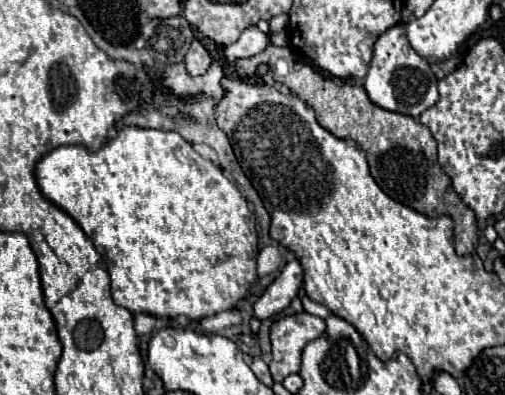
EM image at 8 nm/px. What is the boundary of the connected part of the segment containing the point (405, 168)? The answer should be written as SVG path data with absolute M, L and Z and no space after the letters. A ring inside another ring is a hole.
M269 45L263 53L249 57L247 63L257 67L259 63L267 63L271 67L273 79L277 83L287 85L291 91L295 91L297 97L301 97L305 103L309 103L315 113L321 127L335 133L341 139L353 139L359 143L359 147L367 155L367 163L371 169L371 175L375 183L395 201L415 207L415 211L437 217L437 215L449 215L455 221L455 249L459 255L473 253L475 243L479 239L477 219L475 213L461 201L461 197L455 193L449 175L441 169L437 161L437 141L433 139L431 131L421 125L417 119L401 113L391 113L367 97L367 91L361 85L351 85L345 81L333 81L329 77L323 77L319 71L315 71L309 63L295 61L291 57L289 47L273 47Z

